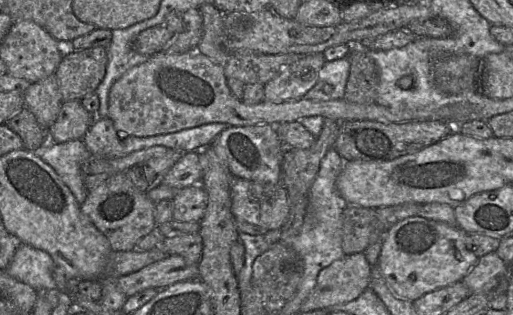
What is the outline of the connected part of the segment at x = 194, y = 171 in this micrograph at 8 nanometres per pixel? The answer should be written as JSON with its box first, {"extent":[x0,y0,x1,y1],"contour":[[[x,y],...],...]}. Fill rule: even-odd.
{"extent":[162,151,203,189],"contour":[[[198,151],[186,152],[183,157],[167,172],[162,185],[174,189],[182,189],[200,184],[203,177],[203,167]]]}

